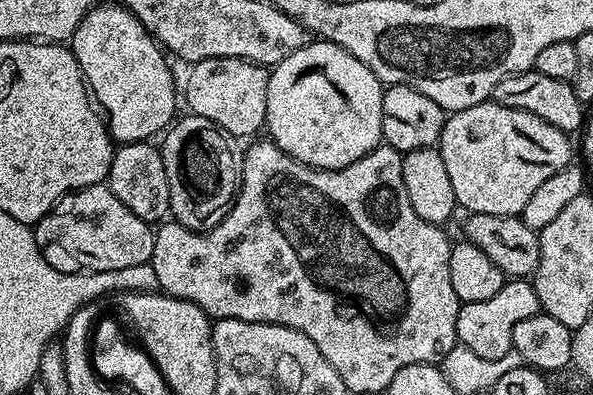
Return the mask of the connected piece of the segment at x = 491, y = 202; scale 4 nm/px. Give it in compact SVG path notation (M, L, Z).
M487 101L472 105L472 109L460 109L447 114L442 135L436 144L438 152L444 157L444 166L448 169L448 178L452 180L452 193L456 193L458 207L463 212L475 215L517 215L521 216L524 205L532 201L532 193L556 173L571 166L570 139L567 132L548 125L532 113L520 109L508 109L504 105Z

